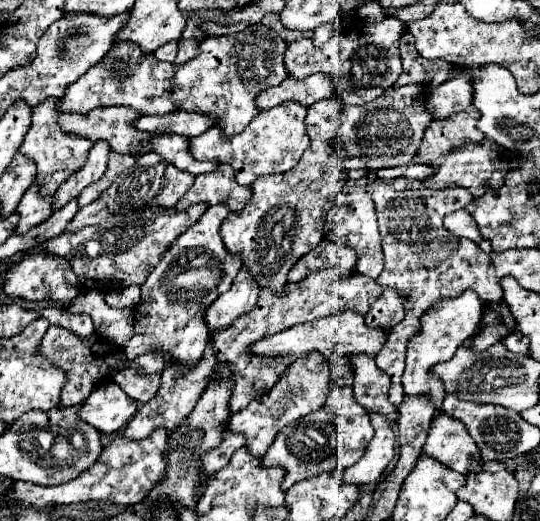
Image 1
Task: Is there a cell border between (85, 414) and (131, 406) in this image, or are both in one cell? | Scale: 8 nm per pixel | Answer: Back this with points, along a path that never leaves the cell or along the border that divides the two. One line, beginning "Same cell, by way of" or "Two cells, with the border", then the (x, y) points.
Same cell, by way of (131, 408)

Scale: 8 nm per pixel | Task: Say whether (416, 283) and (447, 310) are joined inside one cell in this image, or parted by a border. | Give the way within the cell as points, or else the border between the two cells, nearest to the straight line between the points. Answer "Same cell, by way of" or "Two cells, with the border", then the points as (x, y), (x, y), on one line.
Two cells, with the border (416, 336), (421, 331), (421, 318), (423, 314), (426, 314), (433, 306), (438, 305), (444, 299), (458, 298), (465, 290), (471, 289), (486, 303)

